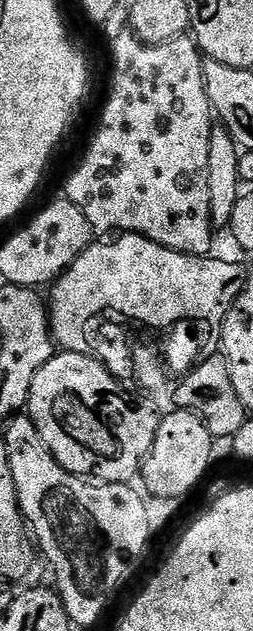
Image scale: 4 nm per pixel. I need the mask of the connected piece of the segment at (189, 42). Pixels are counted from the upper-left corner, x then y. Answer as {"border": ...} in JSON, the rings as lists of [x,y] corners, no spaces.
{"border":[[[131,29],[122,31],[121,36],[110,42],[112,48],[112,91],[108,94],[108,99],[104,102],[104,111],[100,114],[100,127],[96,130],[96,135],[92,138],[92,143],[88,146],[88,151],[84,154],[84,159],[80,162],[80,167],[68,178],[68,183],[64,186],[63,197],[76,205],[86,216],[86,220],[92,226],[93,231],[100,236],[108,236],[113,232],[123,232],[125,234],[140,234],[143,238],[154,240],[174,252],[183,254],[193,254],[199,258],[211,255],[212,250],[212,217],[210,216],[210,132],[214,125],[214,111],[204,83],[204,63],[206,58],[197,46],[196,39],[192,36],[181,36],[163,42],[157,46],[150,46],[137,38]]]}

